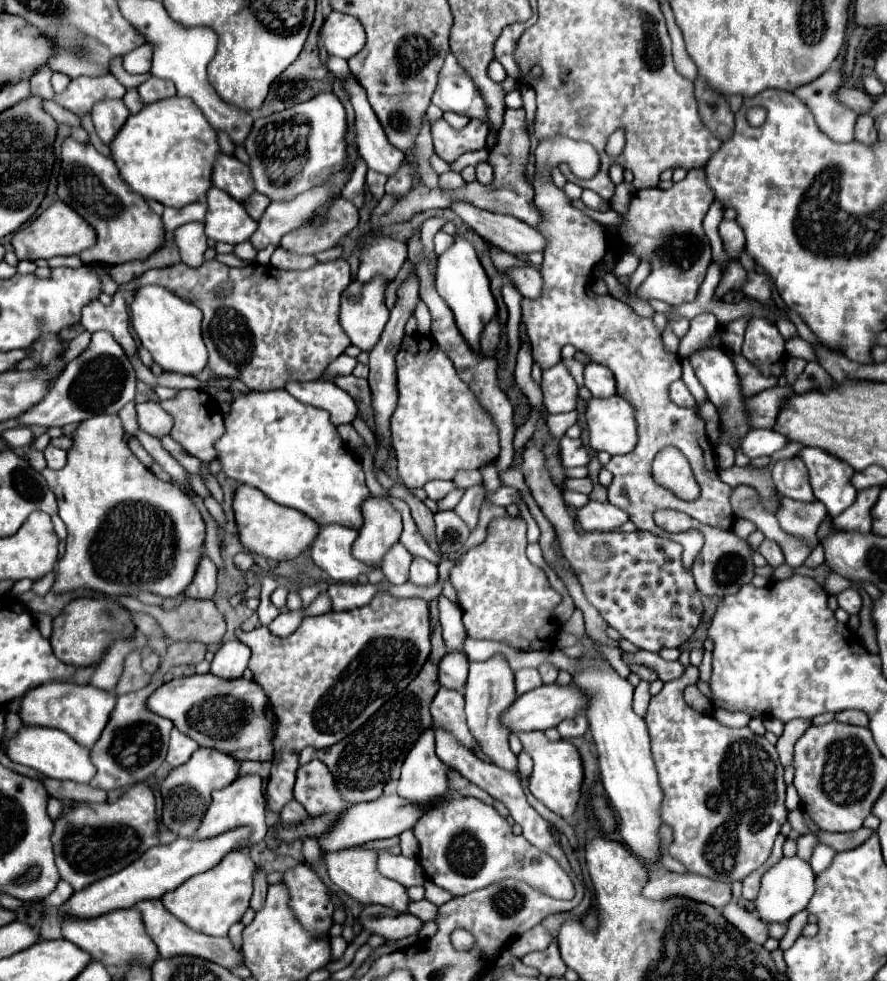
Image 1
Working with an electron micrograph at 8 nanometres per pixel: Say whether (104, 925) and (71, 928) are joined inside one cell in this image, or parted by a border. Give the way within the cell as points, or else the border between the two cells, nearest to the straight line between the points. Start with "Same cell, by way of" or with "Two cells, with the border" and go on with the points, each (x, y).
Same cell, by way of (88, 927)

